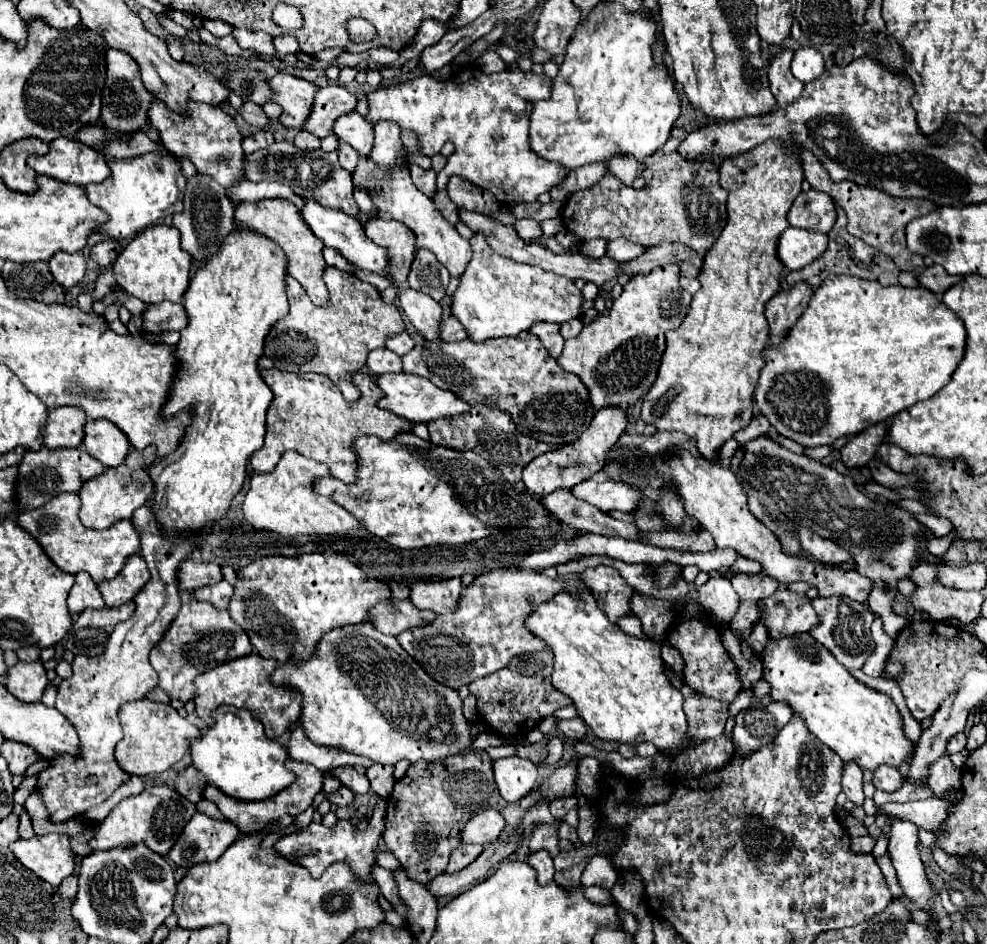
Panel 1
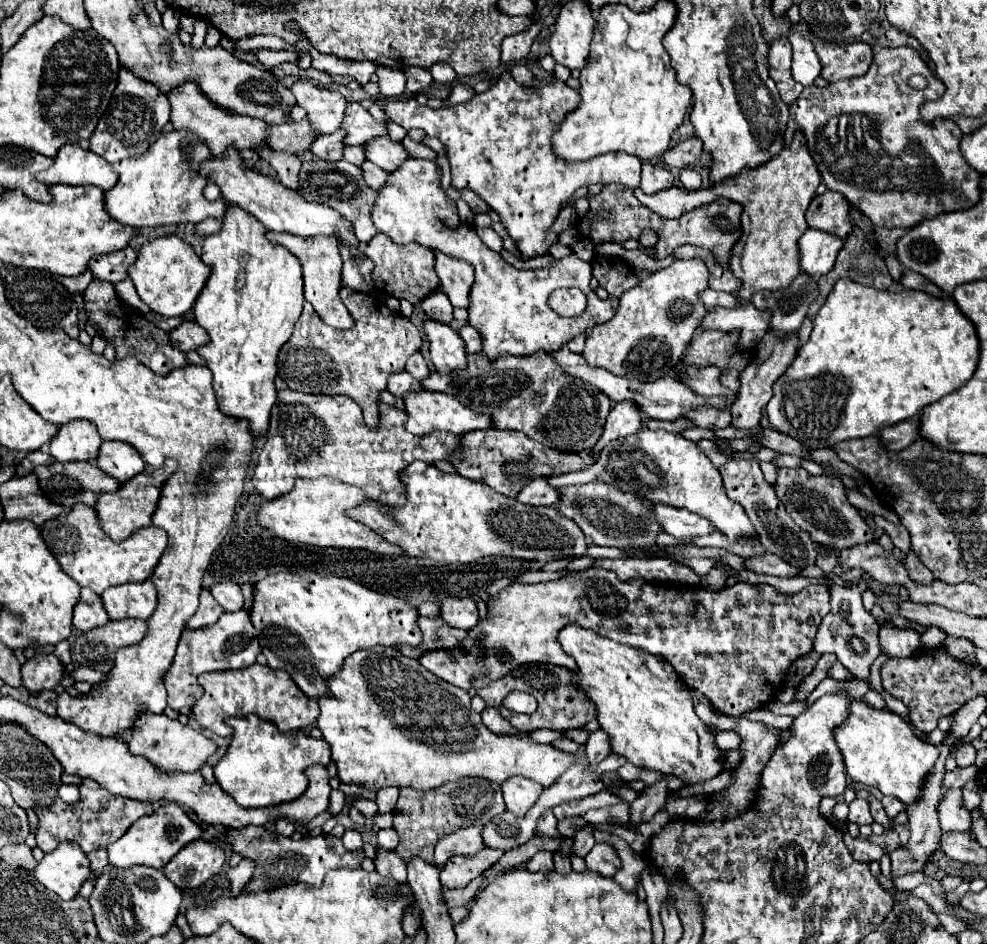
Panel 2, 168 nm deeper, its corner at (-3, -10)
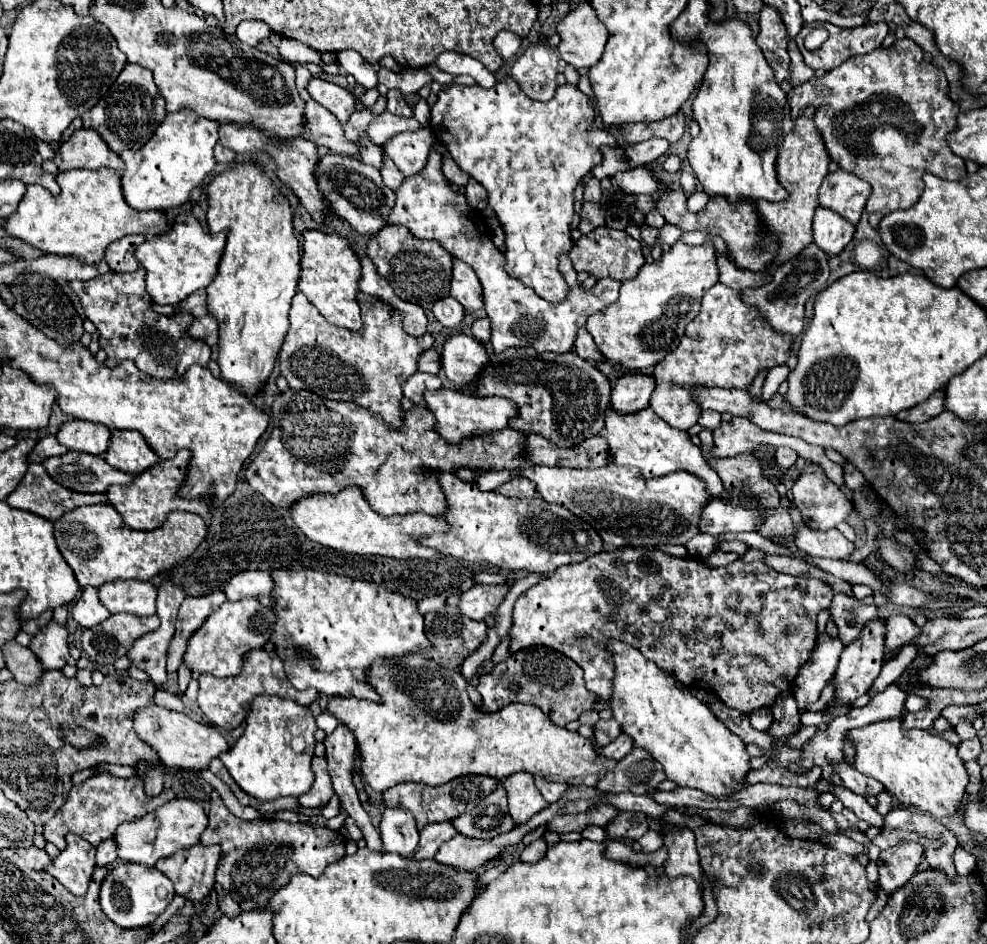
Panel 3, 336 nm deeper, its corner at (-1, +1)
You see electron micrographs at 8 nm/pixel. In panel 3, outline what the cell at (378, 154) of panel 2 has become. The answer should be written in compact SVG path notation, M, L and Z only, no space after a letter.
M425 127L415 133L397 133L397 137L391 137L385 145L381 145L381 149L383 155L389 157L399 171L409 177L425 167L433 139L435 135Z

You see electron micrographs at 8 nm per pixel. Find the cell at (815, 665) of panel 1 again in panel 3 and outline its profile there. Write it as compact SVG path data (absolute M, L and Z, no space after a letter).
M903 719L879 721L851 729L847 735L855 747L855 769L877 779L899 803L915 805L935 817L959 813L959 801L963 799L969 777L963 761L957 757L955 745L929 731L903 731Z

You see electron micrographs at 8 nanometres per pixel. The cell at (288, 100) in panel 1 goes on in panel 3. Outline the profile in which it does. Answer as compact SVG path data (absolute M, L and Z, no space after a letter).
M313 77L305 89L319 105L329 109L341 123L345 123L349 119L349 115L355 111L355 97L347 89L343 89L335 83Z

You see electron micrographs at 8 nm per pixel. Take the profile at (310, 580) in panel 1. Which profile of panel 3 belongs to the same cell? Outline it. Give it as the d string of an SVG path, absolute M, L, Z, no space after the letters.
M273 569L275 631L271 643L295 689L317 689L319 695L345 695L379 701L365 683L365 673L377 657L401 657L431 647L423 631L417 601L387 591L373 581L351 579L315 569Z

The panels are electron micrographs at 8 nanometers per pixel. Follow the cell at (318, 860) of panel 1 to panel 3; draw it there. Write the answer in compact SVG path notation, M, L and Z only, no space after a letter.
M213 789L209 795L209 825L201 835L203 845L221 845L223 861L217 869L217 897L225 915L237 915L253 911L257 905L265 905L275 889L285 885L291 875L307 873L319 877L329 863L345 857L345 839L339 831L329 827L315 827L305 823L287 823L279 819L253 819L245 821L235 817Z

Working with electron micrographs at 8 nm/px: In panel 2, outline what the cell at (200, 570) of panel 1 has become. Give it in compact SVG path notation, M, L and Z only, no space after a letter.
M223 582L211 588L211 594L225 612L237 612L243 608L243 592L237 582Z

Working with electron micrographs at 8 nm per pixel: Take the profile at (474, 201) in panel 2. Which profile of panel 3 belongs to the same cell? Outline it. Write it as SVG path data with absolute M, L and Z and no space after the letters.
M473 179L465 185L465 197L467 197L469 205L471 205L473 209L477 209L477 211L483 211L483 209L487 207L487 193L485 193L485 187L479 185L479 183L473 181Z

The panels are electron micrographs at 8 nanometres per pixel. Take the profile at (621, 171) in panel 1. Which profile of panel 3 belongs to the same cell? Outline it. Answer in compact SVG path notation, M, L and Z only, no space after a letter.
M505 75L491 89L477 85L451 85L443 89L431 107L429 123L433 135L441 145L445 145L455 163L487 189L489 207L495 211L505 231L505 271L533 287L535 293L551 305L563 301L565 295L569 295L569 285L565 285L565 277L561 277L561 271L557 269L557 257L569 253L573 243L569 235L569 223L573 217L573 189L583 175L603 161L603 145L613 149L621 147L615 135L611 135L607 129L595 127L589 97L581 93L577 85L565 83L557 87L551 101L539 103L529 99L519 85Z

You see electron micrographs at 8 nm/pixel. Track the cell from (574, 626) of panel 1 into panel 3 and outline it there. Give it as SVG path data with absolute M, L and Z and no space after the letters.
M609 641L609 653L613 653L615 661L613 695L609 705L615 721L621 723L621 731L633 737L635 747L645 749L663 765L667 779L681 787L693 787L713 797L733 795L743 789L743 779L751 761L745 743L729 733L713 711L693 697L687 685L681 685L671 673L653 665L653 661L645 659L639 649Z

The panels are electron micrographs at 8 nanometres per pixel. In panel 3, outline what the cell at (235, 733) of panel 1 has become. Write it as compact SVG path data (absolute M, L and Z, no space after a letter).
M261 695L247 711L245 731L231 749L221 753L221 761L235 779L235 783L251 797L259 801L271 801L277 797L299 797L313 783L311 757L315 749L315 719L307 707L295 701Z

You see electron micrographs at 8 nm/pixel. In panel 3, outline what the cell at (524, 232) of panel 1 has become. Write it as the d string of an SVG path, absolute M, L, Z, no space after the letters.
M597 227L589 235L581 235L577 241L573 241L569 257L577 271L589 271L597 279L611 277L617 281L625 281L637 277L639 269L645 265L639 241L635 241L627 231L617 231L611 227Z

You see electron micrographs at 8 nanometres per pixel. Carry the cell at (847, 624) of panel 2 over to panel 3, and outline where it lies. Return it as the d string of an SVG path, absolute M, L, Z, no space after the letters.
M833 593L833 601L829 605L829 615L839 629L839 639L843 645L849 645L861 635L861 629L877 619L875 604L865 605L853 593Z

